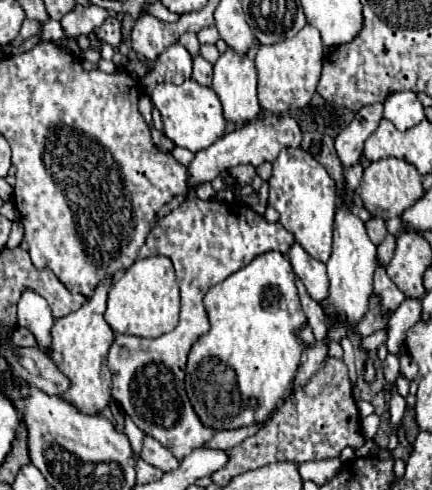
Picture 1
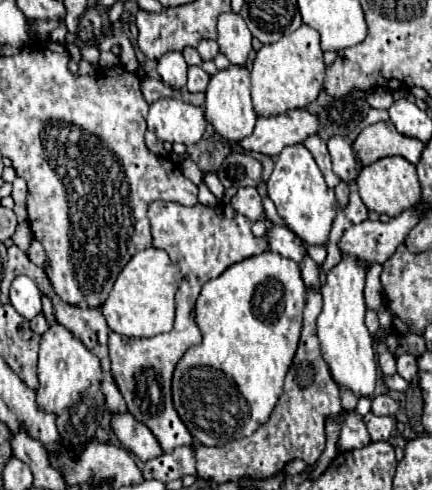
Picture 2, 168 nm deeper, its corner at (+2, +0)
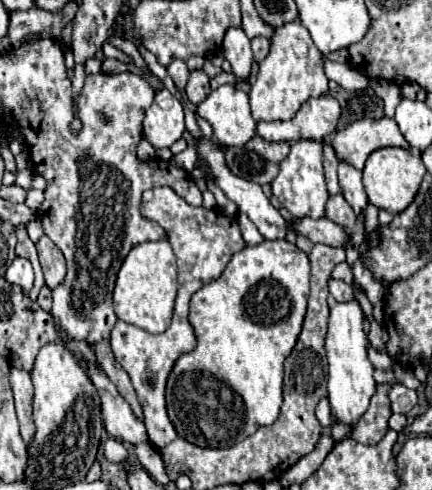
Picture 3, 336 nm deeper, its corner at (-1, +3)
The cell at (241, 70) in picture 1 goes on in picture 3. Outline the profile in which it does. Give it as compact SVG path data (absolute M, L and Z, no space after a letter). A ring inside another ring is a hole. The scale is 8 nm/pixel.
M226 83L212 91L200 105L198 115L214 129L214 139L226 147L244 145L254 137L256 121L252 119L248 93L234 83Z

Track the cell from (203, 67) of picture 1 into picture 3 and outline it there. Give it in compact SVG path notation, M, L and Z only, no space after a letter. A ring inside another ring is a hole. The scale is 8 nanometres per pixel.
M202 69L190 73L188 85L186 85L186 95L188 95L188 99L190 99L192 103L198 105L198 103L204 101L204 97L210 93L210 85L208 85L208 81L210 81L210 77L208 77Z

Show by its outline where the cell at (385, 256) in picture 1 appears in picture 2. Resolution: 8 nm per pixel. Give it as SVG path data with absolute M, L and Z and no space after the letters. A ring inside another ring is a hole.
M371 264L369 272L367 272L367 284L365 284L365 304L369 310L379 310L379 306L383 304L383 288L379 282L379 274L381 274L383 266L381 264Z

